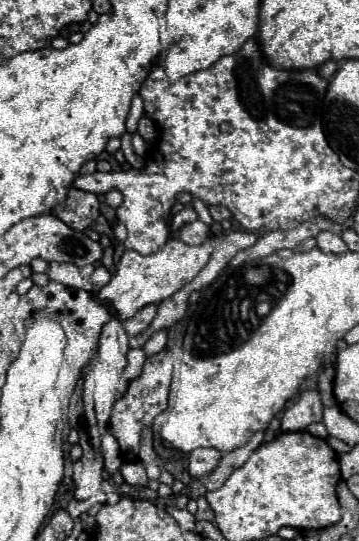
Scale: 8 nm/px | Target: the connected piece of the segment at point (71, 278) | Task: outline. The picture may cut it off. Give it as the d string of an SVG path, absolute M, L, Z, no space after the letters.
M49 262L49 270L47 276L63 286L71 286L71 288L83 288L83 290L97 290L89 280L85 280L79 274L77 266L69 266L69 264L61 264L61 262Z

